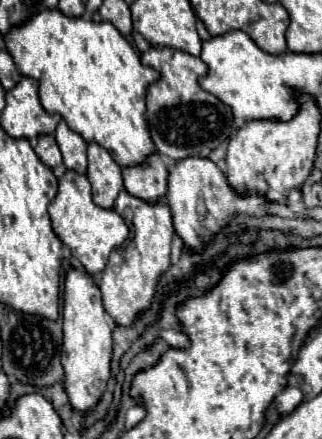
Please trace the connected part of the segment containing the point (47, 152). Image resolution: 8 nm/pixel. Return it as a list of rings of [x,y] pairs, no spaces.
[[[41,135],[41,137],[37,139],[37,143],[35,143],[35,153],[37,153],[39,159],[41,159],[47,167],[51,167],[51,169],[63,163],[61,151],[59,151],[53,135]]]

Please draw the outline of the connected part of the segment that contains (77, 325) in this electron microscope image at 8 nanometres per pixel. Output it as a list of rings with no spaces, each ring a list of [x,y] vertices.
[[[69,267],[69,271],[65,273],[63,291],[61,365],[65,369],[63,385],[73,409],[83,413],[99,401],[109,379],[109,361],[111,361],[111,323],[101,303],[101,291],[85,271]]]

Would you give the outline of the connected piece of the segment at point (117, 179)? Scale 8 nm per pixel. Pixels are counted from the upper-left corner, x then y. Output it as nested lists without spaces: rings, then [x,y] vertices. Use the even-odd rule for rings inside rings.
[[[95,141],[89,143],[89,165],[87,165],[87,179],[93,187],[93,201],[99,207],[111,209],[115,197],[123,189],[121,167],[113,161],[113,157]]]

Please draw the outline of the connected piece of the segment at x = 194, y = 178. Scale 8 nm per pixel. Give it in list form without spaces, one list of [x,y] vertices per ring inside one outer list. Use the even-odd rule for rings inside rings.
[[[187,157],[177,161],[173,169],[169,169],[167,203],[173,215],[175,231],[181,235],[183,243],[193,249],[199,249],[207,239],[211,239],[211,235],[215,235],[221,229],[221,225],[225,225],[231,217],[239,213],[249,213],[249,215],[275,213],[281,217],[291,217],[291,209],[287,205],[265,201],[259,195],[235,195],[235,191],[231,191],[231,185],[227,183],[227,175],[207,157]],[[199,197],[205,201],[205,207],[207,207],[207,215],[203,219],[199,219],[199,213],[197,213]]]

